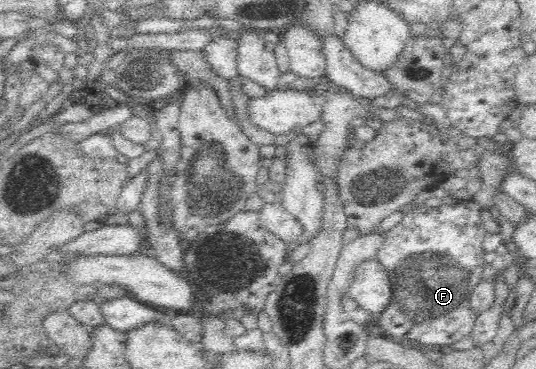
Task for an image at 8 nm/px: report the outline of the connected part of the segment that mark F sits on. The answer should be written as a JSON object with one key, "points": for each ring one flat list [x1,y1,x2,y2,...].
{"points":[[461,201,455,206,441,205,439,207,433,208,428,207,425,204,421,204,420,207,409,211,407,214,404,214,402,221,386,232,385,240,381,245,381,248,378,250,377,258,378,261,384,266,388,277,390,278,390,287,391,287,391,300,387,305,385,310,382,310,377,316,373,318,373,322,379,325,383,336,388,337,389,339,394,339,395,341,409,343,410,345,417,344,418,346,451,346,457,344,459,340,469,338,473,327,475,326,475,321,478,319,478,312,475,312,470,305,471,292,478,283,483,280,483,268,485,268,486,262,483,259,485,254,483,248,483,241,485,236,487,236,487,231,483,224,481,223,481,212,482,208,474,201]]}

